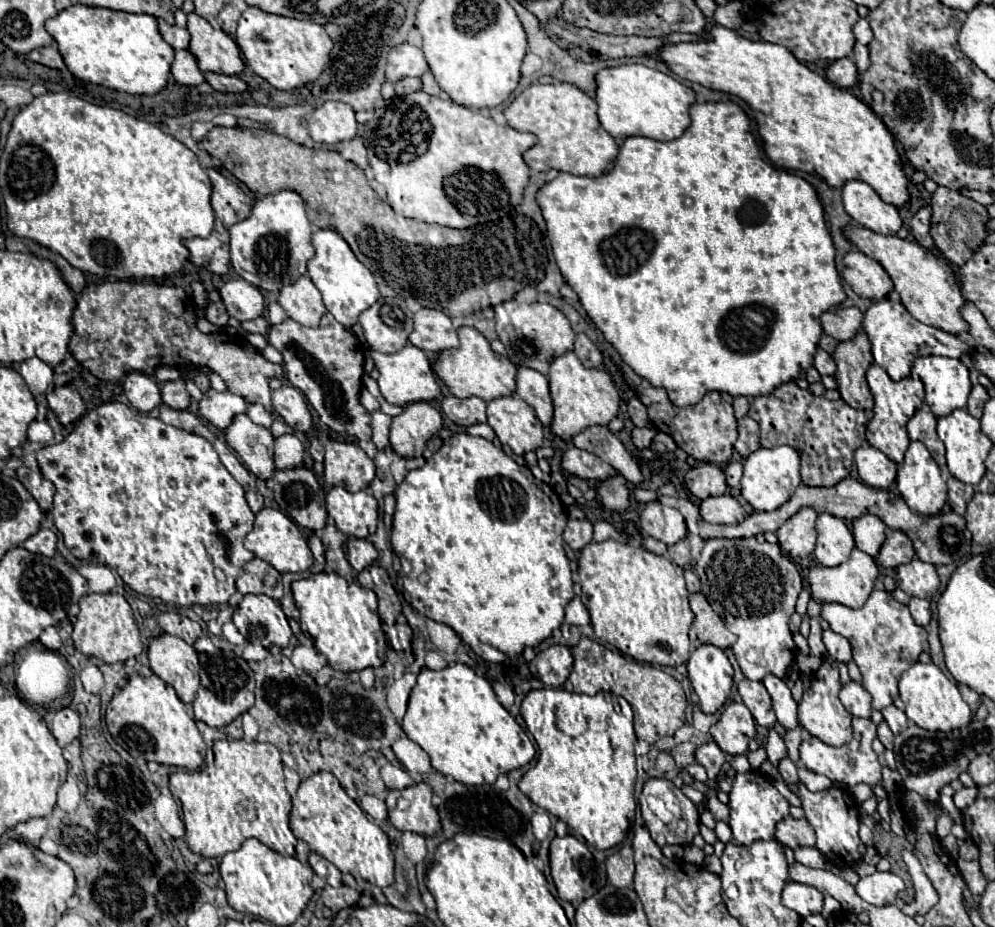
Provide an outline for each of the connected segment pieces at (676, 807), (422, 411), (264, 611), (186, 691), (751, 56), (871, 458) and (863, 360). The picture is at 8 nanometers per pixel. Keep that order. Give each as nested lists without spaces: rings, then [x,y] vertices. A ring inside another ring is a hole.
[[[648,779],[642,789],[642,795],[640,795],[640,807],[642,807],[642,817],[646,821],[650,835],[660,847],[674,845],[674,843],[688,845],[688,843],[692,843],[694,835],[698,833],[700,815],[698,815],[696,805],[668,779]],[[648,795],[654,795],[664,801],[666,809],[672,813],[670,823],[664,823],[650,811],[648,803],[646,803]]]
[[[412,403],[406,411],[392,419],[390,445],[392,449],[408,459],[422,455],[426,441],[442,429],[442,415],[430,403]]]
[[[244,595],[232,615],[232,623],[250,643],[260,643],[266,649],[270,645],[286,647],[292,637],[280,603],[268,595]]]
[[[162,633],[152,639],[148,647],[148,659],[150,669],[160,679],[170,683],[184,703],[192,703],[196,699],[202,667],[192,645],[188,645],[180,637]]]
[[[718,25],[708,33],[704,31],[702,39],[696,43],[664,47],[660,57],[678,77],[744,99],[754,111],[758,131],[764,141],[764,151],[776,167],[820,175],[830,187],[842,187],[844,181],[860,179],[868,183],[884,203],[890,203],[898,209],[910,201],[908,179],[894,145],[894,135],[886,129],[882,119],[848,89],[840,89],[808,69],[786,47],[768,41],[748,41],[736,31]]]
[[[864,443],[860,449],[856,449],[854,461],[858,467],[860,479],[870,487],[888,489],[896,481],[898,465],[892,459],[888,459],[882,451],[874,449],[868,443]]]
[[[860,331],[854,339],[838,343],[832,359],[838,365],[834,377],[842,399],[856,409],[872,409],[874,399],[866,383],[866,371],[872,365],[872,351],[866,333]]]

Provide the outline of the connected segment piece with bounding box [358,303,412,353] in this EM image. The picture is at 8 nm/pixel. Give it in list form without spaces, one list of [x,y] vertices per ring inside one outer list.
[[[380,303],[368,307],[360,317],[360,325],[364,329],[364,339],[366,343],[382,353],[398,353],[406,343],[408,335],[412,333],[412,319],[402,327],[402,329],[392,329],[388,327],[382,317],[380,317]]]

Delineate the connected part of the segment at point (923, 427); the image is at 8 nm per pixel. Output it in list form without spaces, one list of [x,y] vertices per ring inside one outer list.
[[[922,407],[914,413],[914,417],[908,421],[908,435],[910,435],[910,441],[922,441],[928,447],[928,451],[932,453],[940,469],[946,467],[944,443],[936,435],[936,417],[932,415],[930,409]]]

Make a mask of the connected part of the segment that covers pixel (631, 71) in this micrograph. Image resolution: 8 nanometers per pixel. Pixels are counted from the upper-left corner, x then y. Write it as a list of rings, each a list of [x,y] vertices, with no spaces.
[[[616,65],[596,73],[596,105],[602,127],[616,139],[632,135],[650,137],[656,141],[672,141],[690,125],[688,109],[694,103],[690,87],[670,75],[646,65]]]

